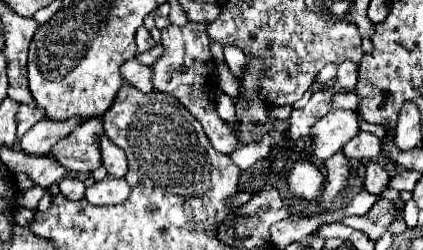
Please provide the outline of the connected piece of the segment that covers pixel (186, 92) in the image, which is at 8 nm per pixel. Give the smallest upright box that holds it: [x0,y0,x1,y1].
[152,22,238,154]

